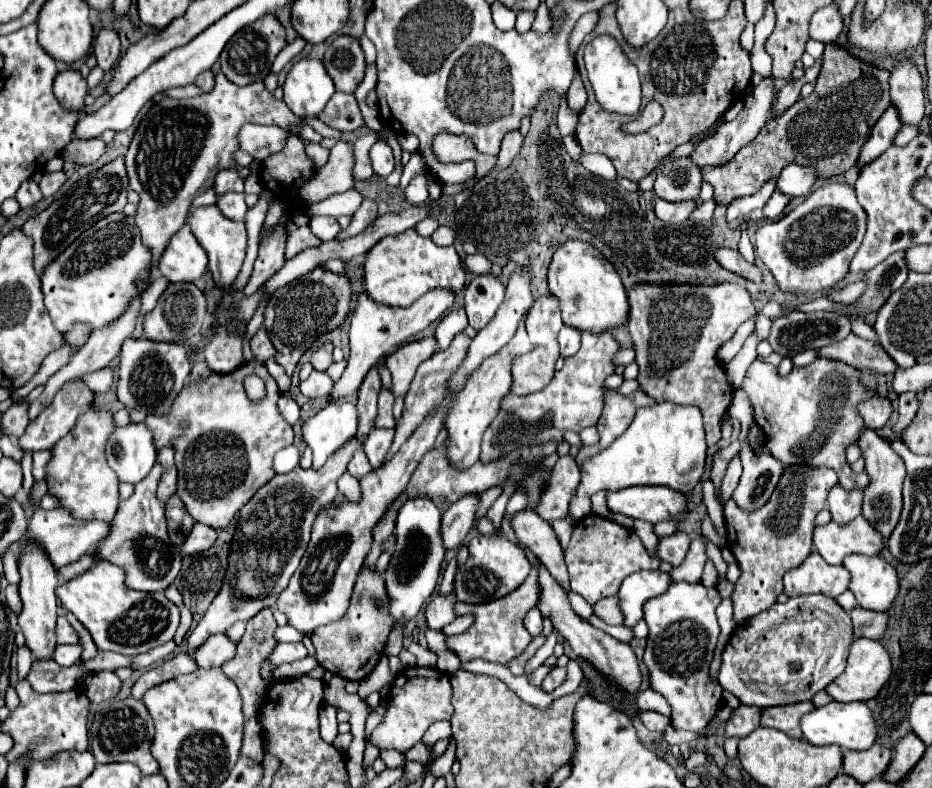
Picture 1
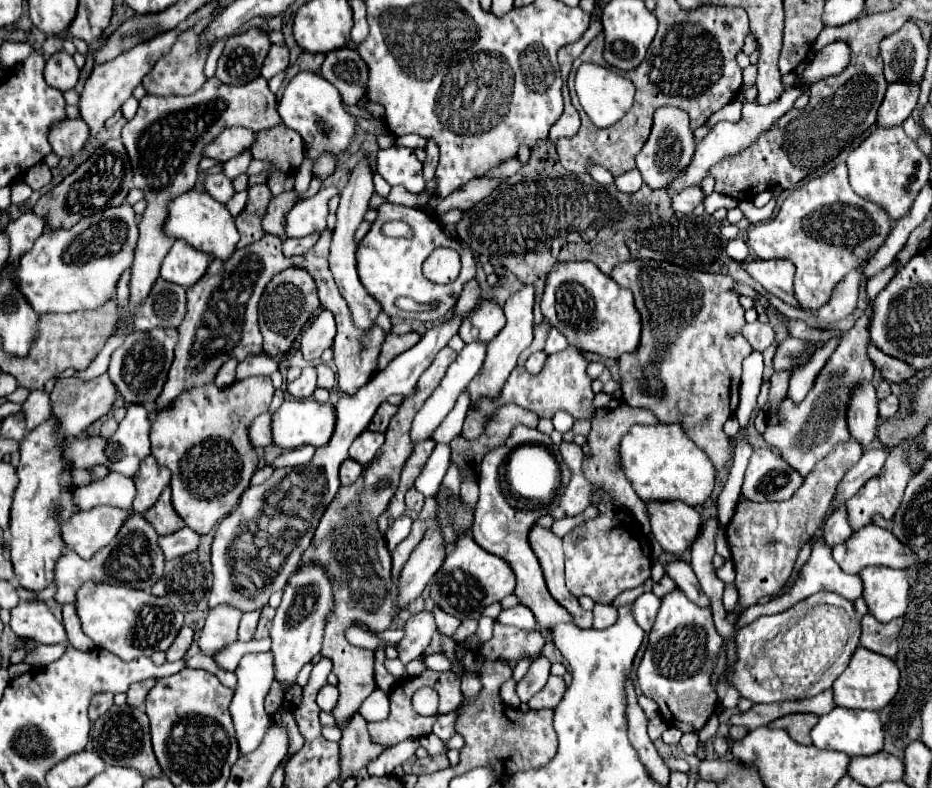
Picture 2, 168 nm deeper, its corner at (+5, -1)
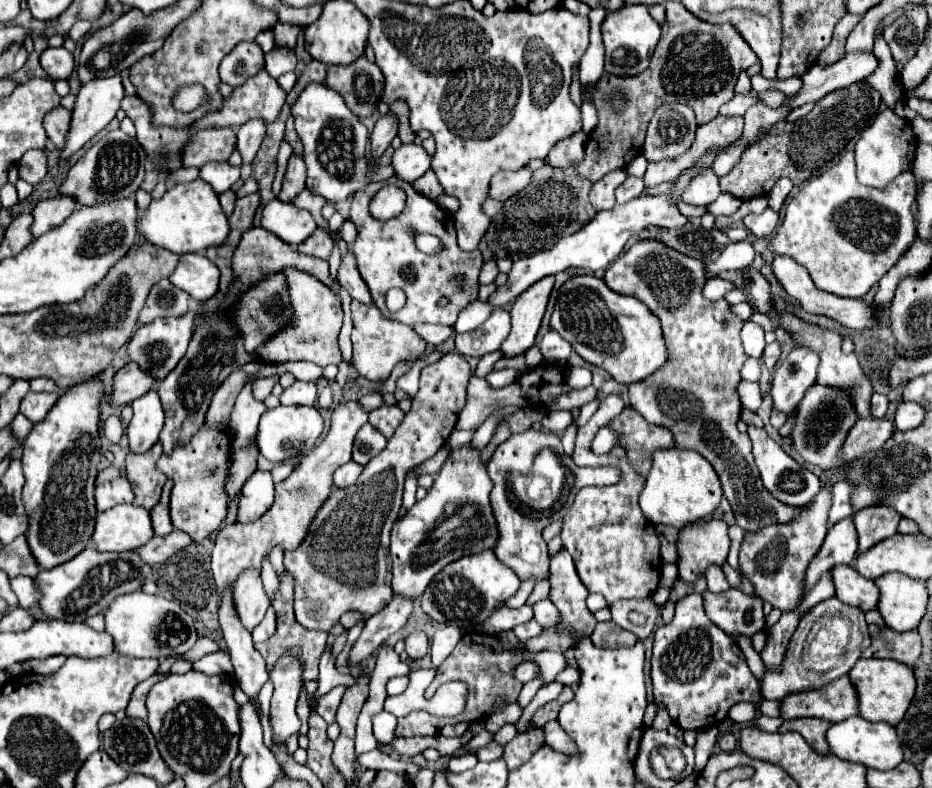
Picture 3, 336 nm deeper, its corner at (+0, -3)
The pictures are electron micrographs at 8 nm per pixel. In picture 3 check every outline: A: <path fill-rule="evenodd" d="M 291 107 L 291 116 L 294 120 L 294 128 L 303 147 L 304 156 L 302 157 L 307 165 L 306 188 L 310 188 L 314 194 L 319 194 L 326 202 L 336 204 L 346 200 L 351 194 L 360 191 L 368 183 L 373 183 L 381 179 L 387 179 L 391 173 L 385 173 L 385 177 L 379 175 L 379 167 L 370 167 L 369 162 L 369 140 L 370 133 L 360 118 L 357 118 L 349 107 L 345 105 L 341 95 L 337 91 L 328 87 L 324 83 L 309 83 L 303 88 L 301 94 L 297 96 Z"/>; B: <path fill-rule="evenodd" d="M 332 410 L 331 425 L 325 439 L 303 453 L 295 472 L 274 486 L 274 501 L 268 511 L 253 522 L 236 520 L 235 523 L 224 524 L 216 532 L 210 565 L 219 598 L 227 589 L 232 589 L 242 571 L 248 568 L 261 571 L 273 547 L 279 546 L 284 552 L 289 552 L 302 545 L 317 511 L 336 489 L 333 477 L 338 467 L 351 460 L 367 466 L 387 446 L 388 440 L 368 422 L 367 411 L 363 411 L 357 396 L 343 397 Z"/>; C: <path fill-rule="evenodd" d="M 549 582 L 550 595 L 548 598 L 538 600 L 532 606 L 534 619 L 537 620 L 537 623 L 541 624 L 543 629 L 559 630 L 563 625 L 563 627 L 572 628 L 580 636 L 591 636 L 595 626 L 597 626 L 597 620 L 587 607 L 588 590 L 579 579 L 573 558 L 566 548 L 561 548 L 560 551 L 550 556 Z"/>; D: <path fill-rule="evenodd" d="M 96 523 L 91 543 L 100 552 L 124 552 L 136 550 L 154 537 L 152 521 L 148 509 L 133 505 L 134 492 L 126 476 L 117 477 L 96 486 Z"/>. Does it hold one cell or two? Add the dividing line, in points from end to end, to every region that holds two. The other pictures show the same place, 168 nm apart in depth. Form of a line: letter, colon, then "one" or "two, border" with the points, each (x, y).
A: one
B: two, border (368, 422), (356, 433), (353, 439), (351, 447), (352, 459)
C: two, border (548, 598), (560, 614), (562, 624)
D: two, border (131, 504), (120, 503), (98, 512)

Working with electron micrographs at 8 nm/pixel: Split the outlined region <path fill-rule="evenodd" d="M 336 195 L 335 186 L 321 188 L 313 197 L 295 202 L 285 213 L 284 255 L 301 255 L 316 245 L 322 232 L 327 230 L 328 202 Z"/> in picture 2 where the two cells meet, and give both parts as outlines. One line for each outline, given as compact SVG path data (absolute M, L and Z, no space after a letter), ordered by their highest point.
M335 186L321 188L313 197L295 202L285 213L285 238L304 238L311 233L327 230L328 202L338 195Z
M311 233L304 238L284 238L283 253L288 257L306 253L316 245L320 236L321 233Z

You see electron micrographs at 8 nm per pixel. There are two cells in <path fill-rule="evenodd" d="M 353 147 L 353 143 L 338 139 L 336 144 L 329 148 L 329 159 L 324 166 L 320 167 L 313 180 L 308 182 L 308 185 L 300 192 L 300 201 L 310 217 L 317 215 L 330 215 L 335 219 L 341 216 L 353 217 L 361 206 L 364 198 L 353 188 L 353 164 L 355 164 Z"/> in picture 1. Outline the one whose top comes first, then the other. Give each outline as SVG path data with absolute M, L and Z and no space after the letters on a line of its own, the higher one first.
M338 139L336 144L329 148L329 159L300 192L303 206L322 202L332 194L346 192L353 187L353 147L353 143Z
M350 188L346 192L332 194L322 202L316 202L305 206L305 211L310 217L317 215L330 215L336 218L341 216L353 217L357 209L361 206L361 194L355 188Z

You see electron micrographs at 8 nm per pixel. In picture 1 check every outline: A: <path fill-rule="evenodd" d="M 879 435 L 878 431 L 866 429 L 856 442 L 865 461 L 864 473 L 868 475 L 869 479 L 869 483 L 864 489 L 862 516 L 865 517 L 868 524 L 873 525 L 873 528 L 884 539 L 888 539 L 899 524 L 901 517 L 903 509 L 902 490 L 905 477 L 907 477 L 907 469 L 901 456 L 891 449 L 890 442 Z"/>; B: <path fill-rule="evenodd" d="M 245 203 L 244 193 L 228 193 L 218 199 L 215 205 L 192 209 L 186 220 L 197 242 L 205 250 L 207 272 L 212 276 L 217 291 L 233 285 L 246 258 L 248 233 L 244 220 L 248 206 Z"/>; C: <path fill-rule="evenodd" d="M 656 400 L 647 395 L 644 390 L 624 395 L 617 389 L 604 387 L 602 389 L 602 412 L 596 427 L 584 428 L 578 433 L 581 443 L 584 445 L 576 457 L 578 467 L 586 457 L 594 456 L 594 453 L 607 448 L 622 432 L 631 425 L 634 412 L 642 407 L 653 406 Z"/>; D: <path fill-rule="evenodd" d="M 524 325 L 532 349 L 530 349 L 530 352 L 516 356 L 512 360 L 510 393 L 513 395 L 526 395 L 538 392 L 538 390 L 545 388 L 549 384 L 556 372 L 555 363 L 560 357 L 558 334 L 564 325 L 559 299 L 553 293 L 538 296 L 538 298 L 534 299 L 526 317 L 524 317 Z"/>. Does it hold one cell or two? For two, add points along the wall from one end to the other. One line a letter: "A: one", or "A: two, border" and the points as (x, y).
A: one
B: two, border (217, 204), (220, 213), (226, 218), (233, 222), (243, 223)
C: two, border (596, 426), (599, 436), (598, 442), (593, 446), (584, 446)
D: one

